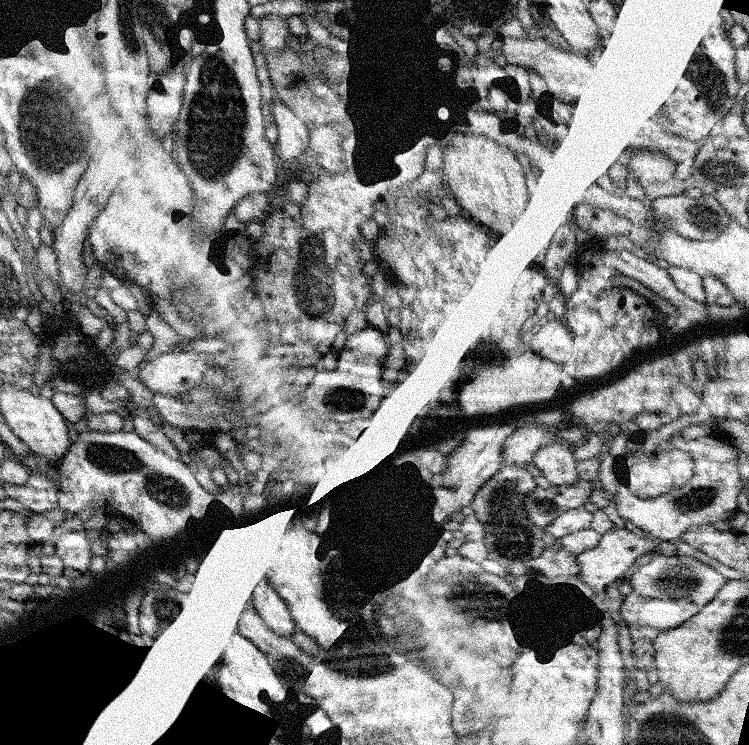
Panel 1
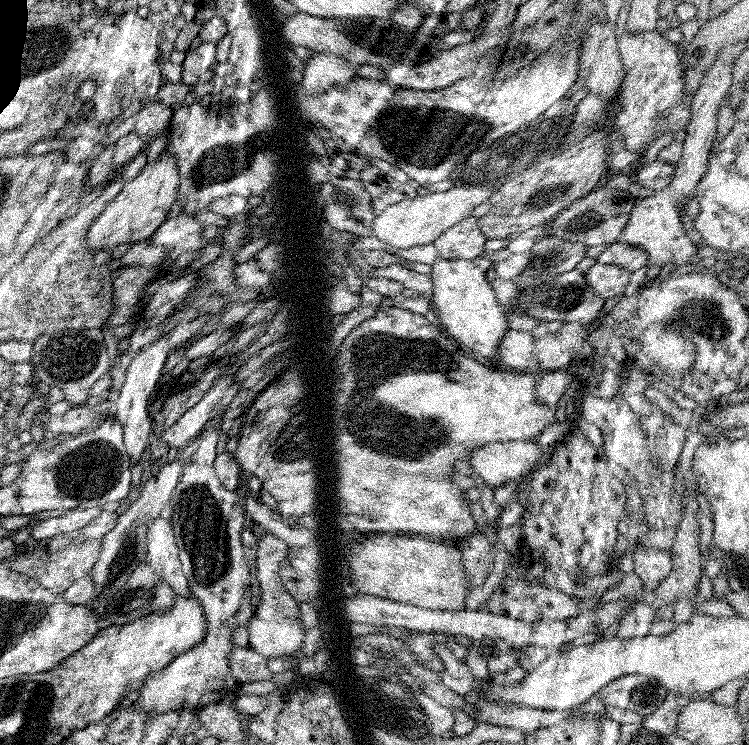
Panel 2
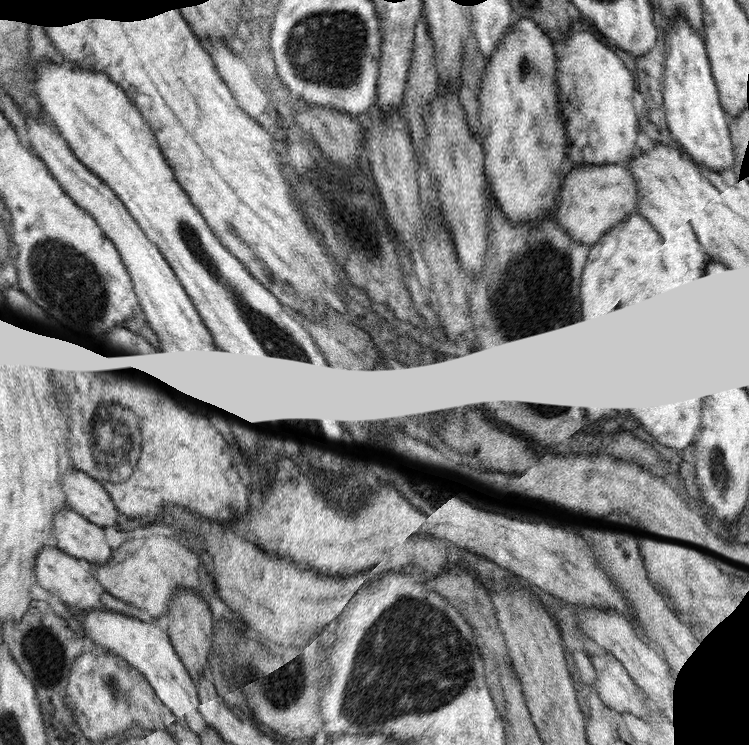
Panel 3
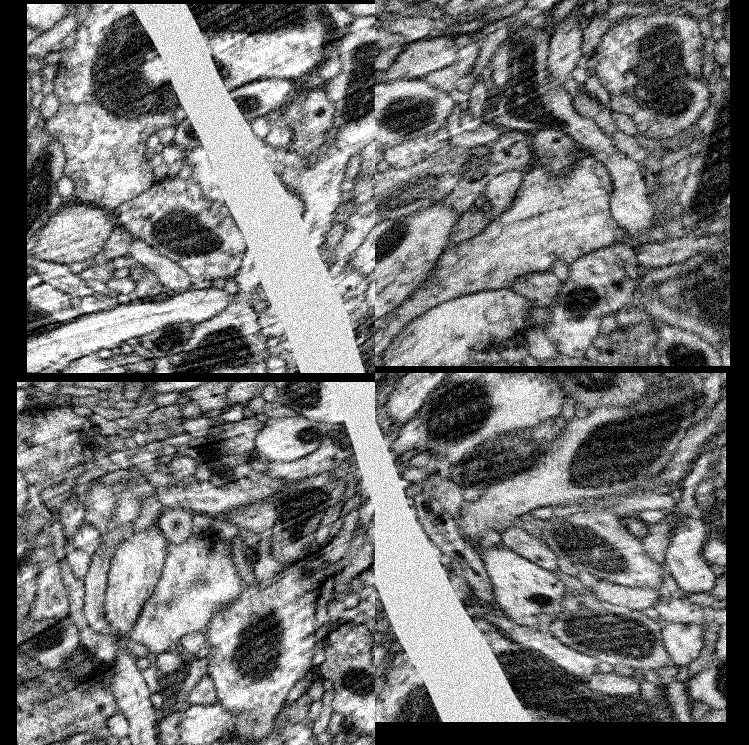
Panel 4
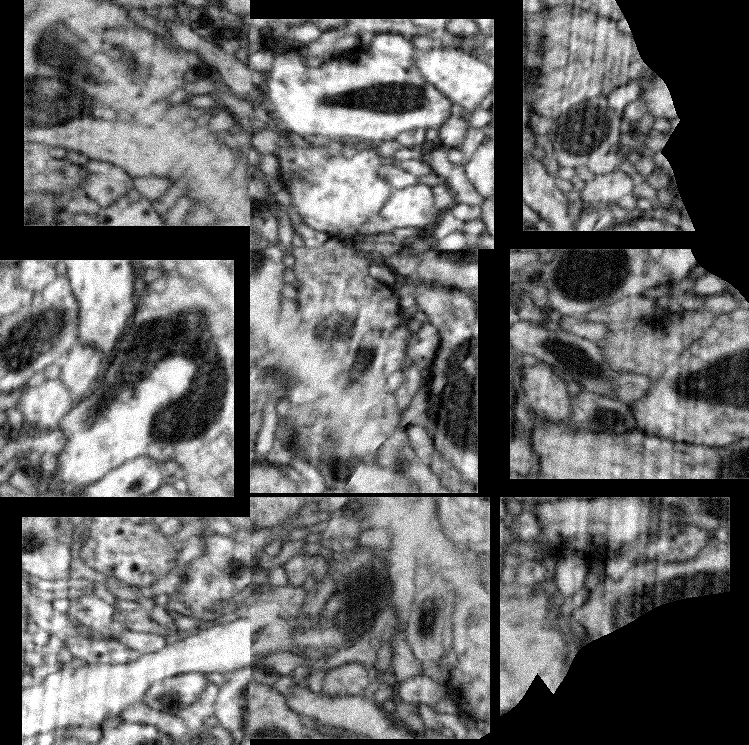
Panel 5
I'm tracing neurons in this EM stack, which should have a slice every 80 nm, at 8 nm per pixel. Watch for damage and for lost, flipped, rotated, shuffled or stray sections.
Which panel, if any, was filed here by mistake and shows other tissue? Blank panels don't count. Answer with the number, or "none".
3

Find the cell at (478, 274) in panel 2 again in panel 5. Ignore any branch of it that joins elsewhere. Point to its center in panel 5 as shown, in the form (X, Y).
(99, 270)

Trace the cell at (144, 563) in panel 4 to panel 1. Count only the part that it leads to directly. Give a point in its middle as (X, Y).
(40, 425)

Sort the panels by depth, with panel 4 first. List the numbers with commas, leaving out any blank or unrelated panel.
4, 5, 2, 1

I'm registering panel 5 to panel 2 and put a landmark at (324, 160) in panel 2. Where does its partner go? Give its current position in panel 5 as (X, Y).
(210, 108)

